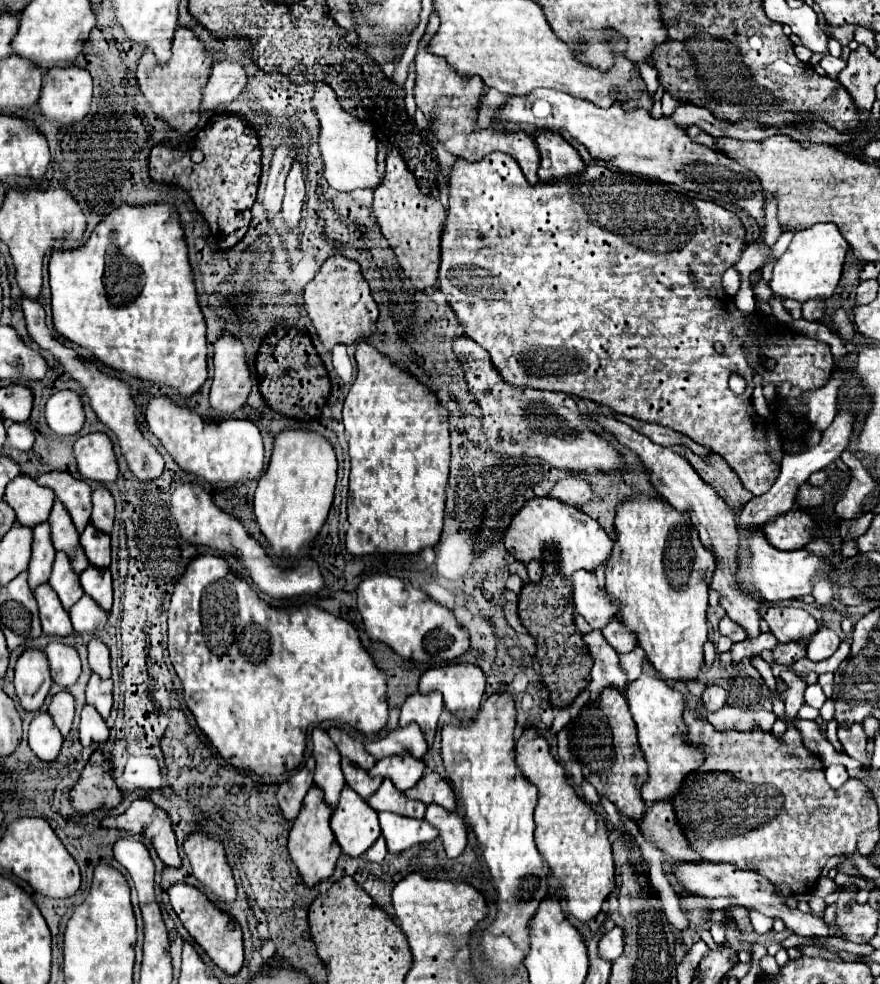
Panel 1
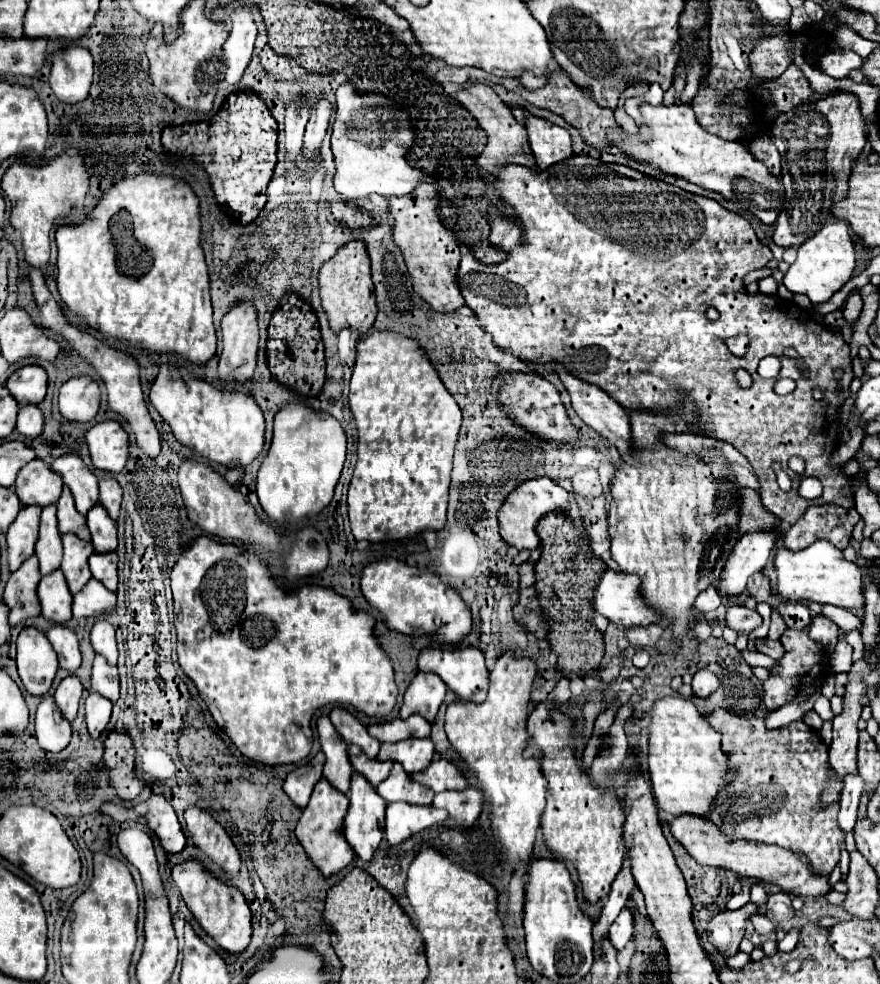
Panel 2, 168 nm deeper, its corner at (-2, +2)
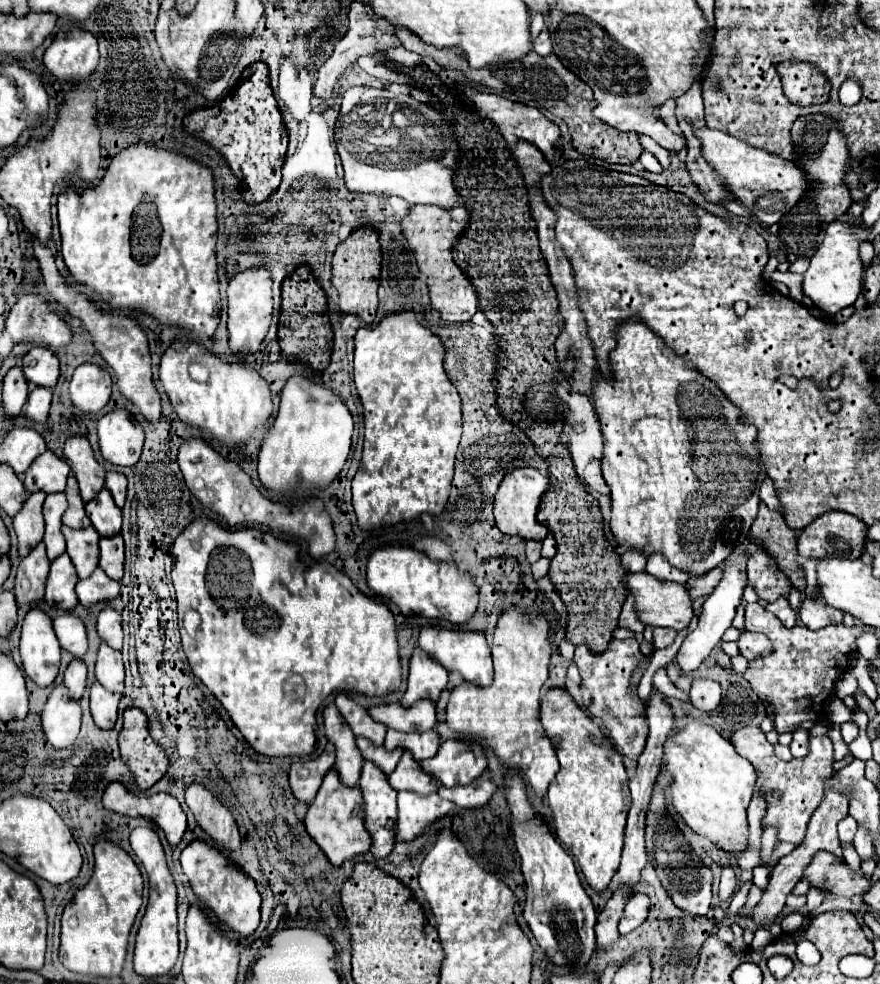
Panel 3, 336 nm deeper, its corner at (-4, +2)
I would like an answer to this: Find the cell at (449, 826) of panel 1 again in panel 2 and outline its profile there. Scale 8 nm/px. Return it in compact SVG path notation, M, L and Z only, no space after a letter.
M474 787L464 791L442 791L434 797L432 805L436 809L446 809L448 815L462 827L468 829L474 825L482 811L482 793Z

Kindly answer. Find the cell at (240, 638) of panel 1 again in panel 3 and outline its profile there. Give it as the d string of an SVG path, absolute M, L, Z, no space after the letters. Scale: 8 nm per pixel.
M198 517L194 523L190 523L174 541L172 545L172 557L174 557L174 569L172 569L172 581L176 589L176 601L178 601L178 615L183 618L183 626L191 637L182 637L184 653L188 655L192 673L200 677L200 681L216 695L216 699L226 707L230 713L234 725L240 729L244 739L262 755L266 757L298 757L311 755L316 749L316 711L320 703L332 693L332 691L358 691L368 697L384 697L400 687L400 657L398 657L398 641L396 641L396 625L392 611L378 603L364 593L358 591L358 587L346 577L346 573L338 571L328 561L314 563L314 567L302 563L298 559L300 547L288 541L282 541L274 537L272 533L262 533L256 529L238 529L230 531L224 529L218 521L212 521L208 517Z

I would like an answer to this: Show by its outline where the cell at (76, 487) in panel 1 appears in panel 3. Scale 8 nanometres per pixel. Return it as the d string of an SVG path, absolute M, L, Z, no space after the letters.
M84 435L68 437L64 445L64 457L70 463L74 477L78 479L84 503L88 503L104 487L104 467L94 459L92 447Z

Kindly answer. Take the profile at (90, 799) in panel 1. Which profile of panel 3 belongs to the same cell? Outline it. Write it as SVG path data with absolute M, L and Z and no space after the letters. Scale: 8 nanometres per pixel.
M138 707L124 711L124 727L120 731L120 753L132 769L140 789L150 789L168 769L166 751L150 737L148 717Z

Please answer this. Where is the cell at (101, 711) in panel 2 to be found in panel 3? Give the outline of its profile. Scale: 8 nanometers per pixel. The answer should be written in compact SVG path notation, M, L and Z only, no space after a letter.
M98 681L90 689L90 709L96 725L100 729L112 729L118 717L118 703L120 703L120 693L112 693L104 689Z

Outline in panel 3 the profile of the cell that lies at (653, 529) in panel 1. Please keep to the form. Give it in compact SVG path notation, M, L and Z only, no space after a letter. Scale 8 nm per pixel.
M630 317L616 327L616 347L610 351L610 377L598 373L592 385L594 397L594 411L600 421L602 437L604 437L604 455L602 455L602 475L612 491L612 521L610 529L620 545L630 545L634 549L644 551L648 557L650 553L662 553L674 567L688 571L692 575L704 575L706 571L718 567L730 553L748 539L750 525L756 519L758 505L760 505L760 483L766 479L766 467L760 463L760 451L756 447L756 427L742 423L742 411L708 379L704 377L692 363L684 361L676 355L664 339L660 339L654 331L650 331L638 317Z

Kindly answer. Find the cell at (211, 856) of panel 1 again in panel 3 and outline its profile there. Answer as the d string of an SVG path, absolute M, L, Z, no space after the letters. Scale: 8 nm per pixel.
M190 785L186 789L186 803L192 809L200 827L218 843L222 849L240 849L240 831L232 813L214 797L204 785Z

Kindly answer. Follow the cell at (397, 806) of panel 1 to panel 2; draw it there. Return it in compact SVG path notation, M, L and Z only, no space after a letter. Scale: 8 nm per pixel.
M394 763L388 779L382 781L376 787L376 791L382 799L386 799L386 803L404 801L410 805L432 805L432 799L434 799L434 791L414 783L406 775L406 771L402 771L402 767L398 767L398 763Z

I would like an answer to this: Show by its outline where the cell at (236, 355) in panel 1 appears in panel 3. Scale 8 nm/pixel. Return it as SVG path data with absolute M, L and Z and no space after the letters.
M250 267L232 277L228 285L228 333L230 333L230 349L236 357L252 355L272 321L272 277L266 267Z

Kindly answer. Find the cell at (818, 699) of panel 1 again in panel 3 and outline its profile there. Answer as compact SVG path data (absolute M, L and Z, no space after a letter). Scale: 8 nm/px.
M844 672L836 681L834 693L838 698L844 699L846 696L854 694L858 687L856 678L850 673Z

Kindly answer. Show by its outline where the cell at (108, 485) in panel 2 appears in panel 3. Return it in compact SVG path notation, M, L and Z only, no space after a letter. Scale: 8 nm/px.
M108 471L106 473L106 487L110 489L116 505L124 507L124 501L126 501L126 477L124 477L124 473Z

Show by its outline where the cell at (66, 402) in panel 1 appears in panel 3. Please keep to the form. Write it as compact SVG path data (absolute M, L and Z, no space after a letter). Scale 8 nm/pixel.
M82 363L76 367L70 381L72 403L86 411L98 413L112 395L112 379L106 369L100 369L94 363Z

